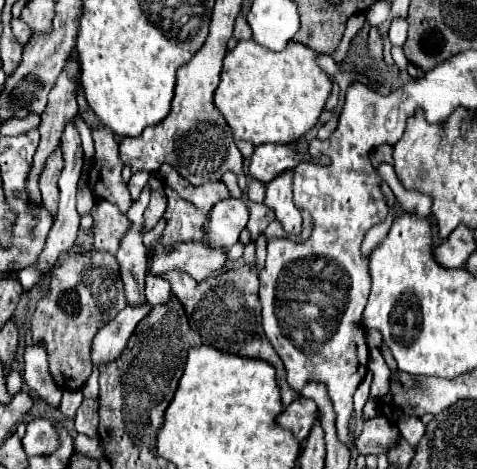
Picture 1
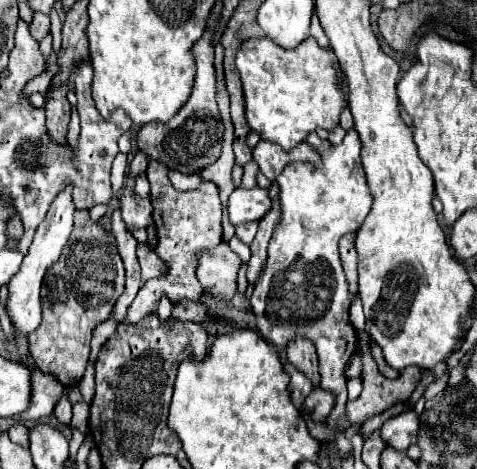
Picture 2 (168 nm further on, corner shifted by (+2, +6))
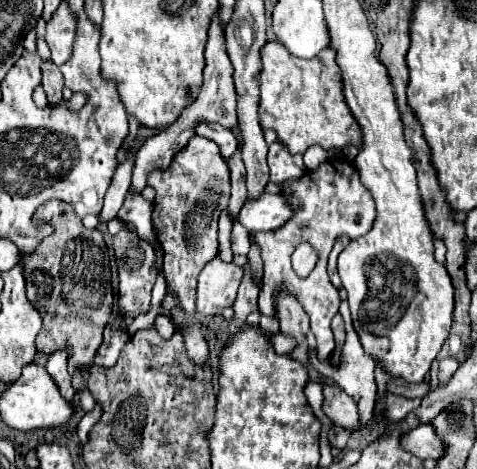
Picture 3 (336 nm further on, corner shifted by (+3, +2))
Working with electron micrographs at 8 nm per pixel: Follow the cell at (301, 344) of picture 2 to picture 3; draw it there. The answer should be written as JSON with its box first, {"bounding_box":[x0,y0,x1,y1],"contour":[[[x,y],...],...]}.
{"bounding_box":[275,293,309,343],"contour":[[[281,293],[277,297],[275,307],[277,307],[281,333],[295,337],[297,343],[303,343],[309,333],[309,317],[303,311],[303,307],[289,293]]]}

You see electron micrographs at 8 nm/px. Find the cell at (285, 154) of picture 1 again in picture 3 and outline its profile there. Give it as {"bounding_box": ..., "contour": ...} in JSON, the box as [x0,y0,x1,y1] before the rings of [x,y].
{"bounding_box":[267,141,305,185],"contour":[[[275,141],[269,147],[267,163],[269,163],[269,171],[271,171],[271,181],[277,185],[283,183],[285,179],[301,177],[305,173],[303,155],[291,155],[279,141]]]}

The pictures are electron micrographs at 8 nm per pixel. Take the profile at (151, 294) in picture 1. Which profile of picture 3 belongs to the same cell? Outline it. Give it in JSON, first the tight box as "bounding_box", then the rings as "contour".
{"bounding_box":[155,315,175,339],"contour":[[[157,315],[155,327],[157,327],[157,331],[159,331],[159,335],[163,339],[171,339],[173,333],[175,333],[175,325],[173,325],[173,321],[167,315]]]}

